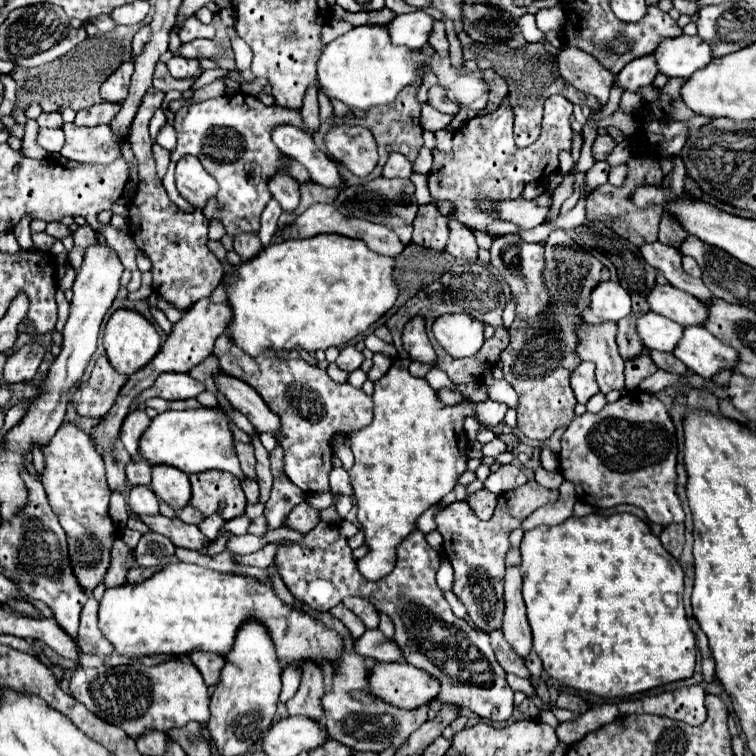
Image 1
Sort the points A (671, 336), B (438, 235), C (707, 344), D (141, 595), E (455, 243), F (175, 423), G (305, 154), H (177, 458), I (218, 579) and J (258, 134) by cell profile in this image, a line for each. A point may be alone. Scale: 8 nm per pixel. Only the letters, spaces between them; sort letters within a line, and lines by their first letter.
A
B
C
D I
E
F H
G
J

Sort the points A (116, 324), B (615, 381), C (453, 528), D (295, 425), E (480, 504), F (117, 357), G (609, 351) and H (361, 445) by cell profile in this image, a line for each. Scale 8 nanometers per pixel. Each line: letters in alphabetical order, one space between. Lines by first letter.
A F
B G
C
D
E
H

